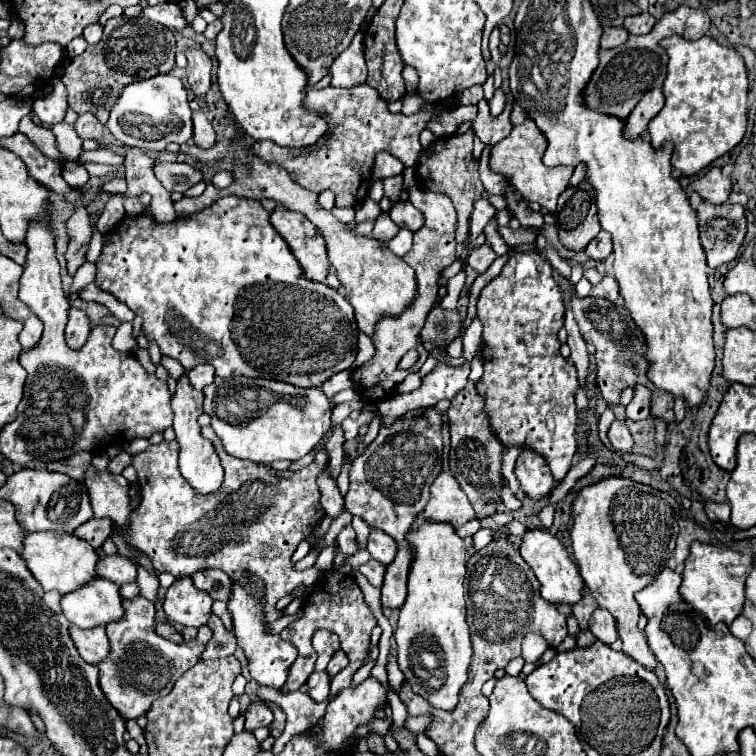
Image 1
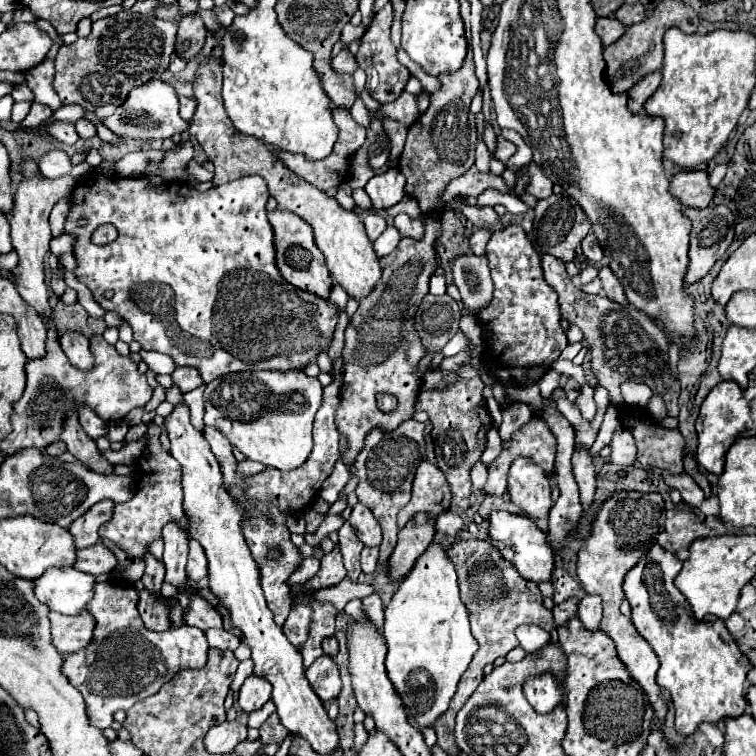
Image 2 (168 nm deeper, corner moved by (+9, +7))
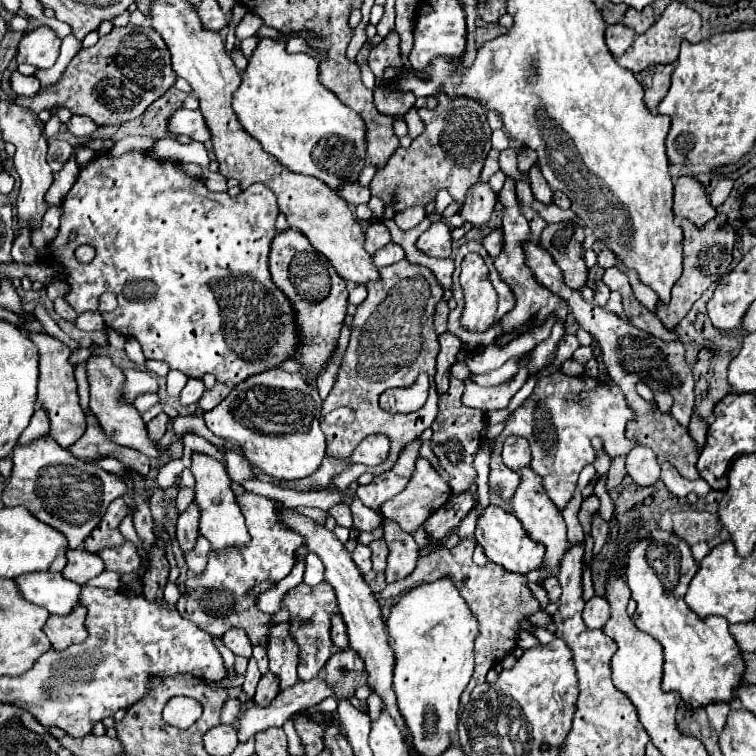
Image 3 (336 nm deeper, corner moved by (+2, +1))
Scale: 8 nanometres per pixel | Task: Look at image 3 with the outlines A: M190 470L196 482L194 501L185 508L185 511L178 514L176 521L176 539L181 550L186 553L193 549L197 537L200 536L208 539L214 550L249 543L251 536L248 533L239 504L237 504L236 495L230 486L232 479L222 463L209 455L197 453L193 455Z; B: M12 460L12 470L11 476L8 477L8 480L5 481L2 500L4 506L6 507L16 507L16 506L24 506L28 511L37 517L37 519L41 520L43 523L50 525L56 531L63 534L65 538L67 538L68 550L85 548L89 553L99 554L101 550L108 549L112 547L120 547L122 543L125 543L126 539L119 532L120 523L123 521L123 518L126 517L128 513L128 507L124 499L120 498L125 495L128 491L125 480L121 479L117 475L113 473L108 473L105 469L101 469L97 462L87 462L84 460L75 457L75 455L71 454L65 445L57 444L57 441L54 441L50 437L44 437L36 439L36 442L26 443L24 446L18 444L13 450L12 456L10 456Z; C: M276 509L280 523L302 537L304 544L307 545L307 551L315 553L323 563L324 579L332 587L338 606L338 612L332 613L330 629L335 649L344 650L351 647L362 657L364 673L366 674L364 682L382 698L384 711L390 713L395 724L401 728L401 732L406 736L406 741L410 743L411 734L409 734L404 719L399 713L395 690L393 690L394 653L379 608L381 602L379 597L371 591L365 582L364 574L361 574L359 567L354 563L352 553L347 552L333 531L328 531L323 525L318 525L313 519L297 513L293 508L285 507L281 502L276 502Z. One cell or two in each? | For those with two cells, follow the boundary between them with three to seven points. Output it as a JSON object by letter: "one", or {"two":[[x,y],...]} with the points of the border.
{"A":{"two":[[195,500],[200,513],[198,521],[198,532],[200,535]]},"B":{"two":[[119,497],[116,497],[107,506],[94,529],[81,544],[82,547]]},"C":{"two":[[338,611],[344,621],[345,634],[350,646]]}}

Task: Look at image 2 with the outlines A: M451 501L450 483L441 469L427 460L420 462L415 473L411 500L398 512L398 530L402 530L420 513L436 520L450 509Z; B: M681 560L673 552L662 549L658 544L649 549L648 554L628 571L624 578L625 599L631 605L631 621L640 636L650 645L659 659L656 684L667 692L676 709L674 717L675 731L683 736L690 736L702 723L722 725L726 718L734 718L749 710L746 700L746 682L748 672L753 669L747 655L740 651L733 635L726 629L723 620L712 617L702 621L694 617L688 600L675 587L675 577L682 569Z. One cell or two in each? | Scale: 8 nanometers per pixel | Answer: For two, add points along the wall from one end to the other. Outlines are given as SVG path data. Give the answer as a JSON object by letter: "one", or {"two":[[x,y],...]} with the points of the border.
{"A":"one","B":"one"}

